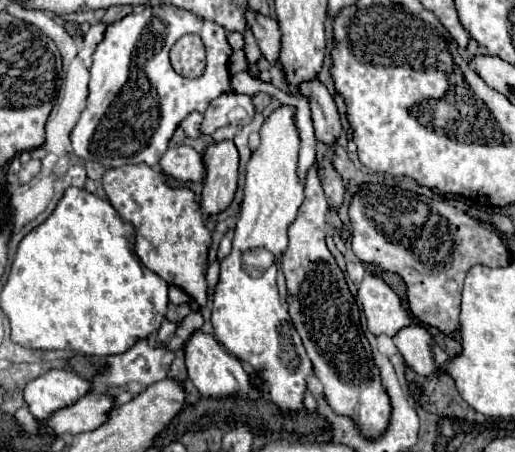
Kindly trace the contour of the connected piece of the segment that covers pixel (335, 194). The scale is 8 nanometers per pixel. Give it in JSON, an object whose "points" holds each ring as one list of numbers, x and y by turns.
{"points":[[323,159,319,161,317,165,317,171,319,171,319,179,323,183,323,191,331,203,331,207,339,209,343,199,345,199,345,193,347,193,347,187,341,179,341,175,337,173,337,169,333,167,333,161,331,159]]}

